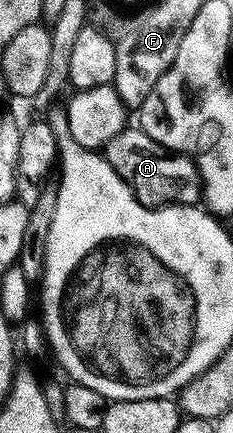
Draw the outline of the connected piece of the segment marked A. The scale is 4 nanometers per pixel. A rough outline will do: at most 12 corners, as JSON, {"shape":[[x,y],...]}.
{"shape":[[140,127],[104,146],[141,205],[197,206],[194,160]]}

